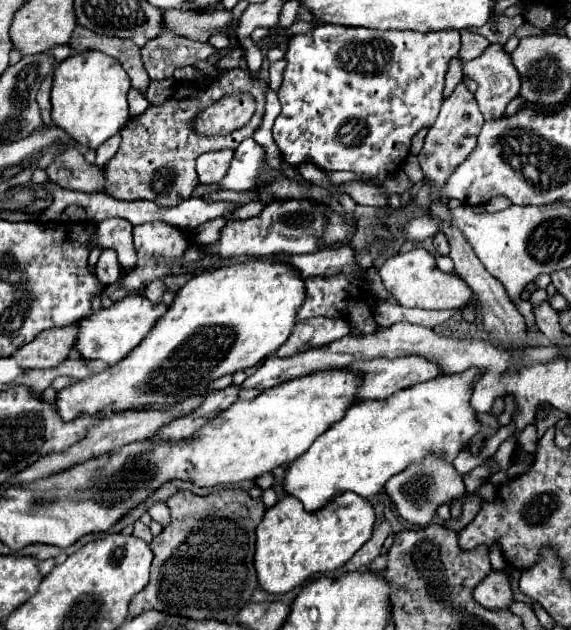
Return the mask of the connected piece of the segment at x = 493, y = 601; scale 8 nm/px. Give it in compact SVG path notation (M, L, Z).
M493 570L487 580L481 580L475 586L473 598L485 608L507 608L509 602L513 602L513 592L507 574Z

